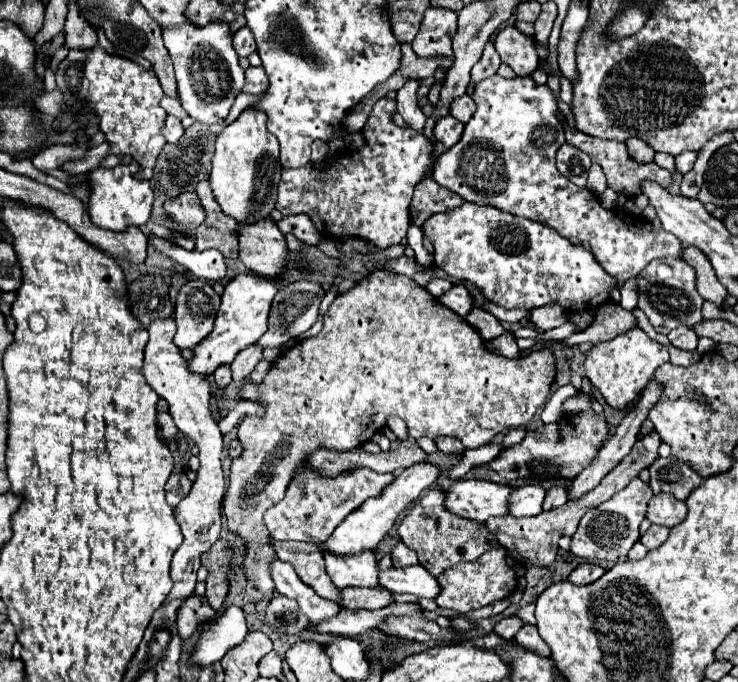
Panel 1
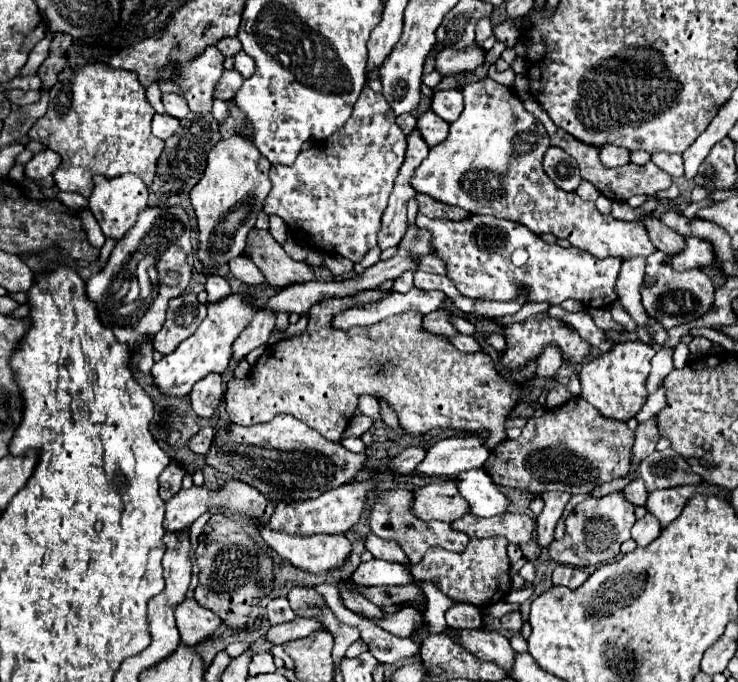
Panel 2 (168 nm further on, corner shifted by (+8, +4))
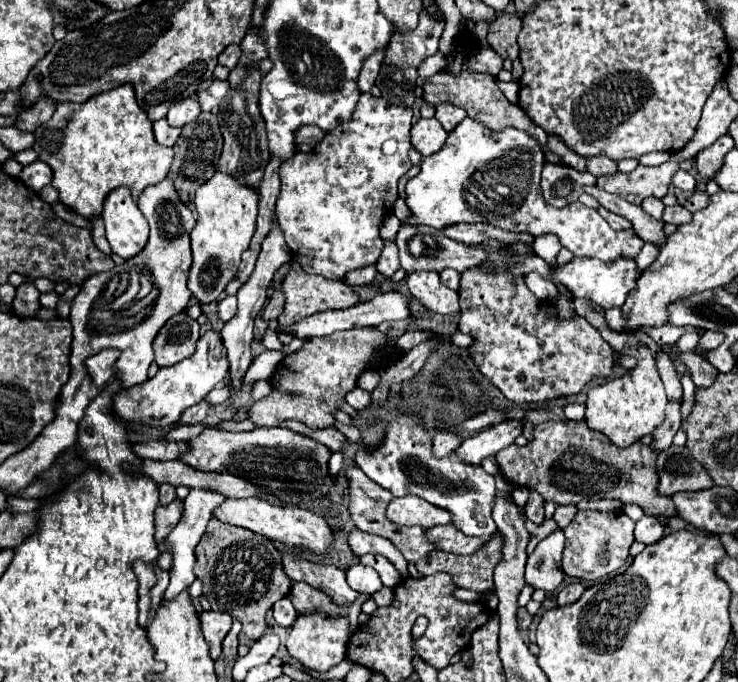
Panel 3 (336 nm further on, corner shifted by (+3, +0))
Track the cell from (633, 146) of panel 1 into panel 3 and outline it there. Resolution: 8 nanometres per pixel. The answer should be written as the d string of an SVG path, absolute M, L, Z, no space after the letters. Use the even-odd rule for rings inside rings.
M596 156L596 158L588 158L586 162L586 170L594 176L606 176L606 174L614 174L616 172L616 162L614 160L606 160L606 156Z

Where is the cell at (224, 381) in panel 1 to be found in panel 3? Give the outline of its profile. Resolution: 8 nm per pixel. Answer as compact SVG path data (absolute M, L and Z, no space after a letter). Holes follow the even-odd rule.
M202 400L202 402L194 404L192 408L188 408L186 412L182 412L178 424L180 424L180 426L184 426L184 424L200 424L200 422L206 418L208 410L210 410L210 404Z

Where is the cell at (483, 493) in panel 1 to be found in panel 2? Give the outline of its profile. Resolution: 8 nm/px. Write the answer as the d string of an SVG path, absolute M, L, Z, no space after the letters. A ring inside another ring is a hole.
M453 478L431 482L415 490L413 512L423 520L451 522L469 514L469 504L459 494L459 484Z

